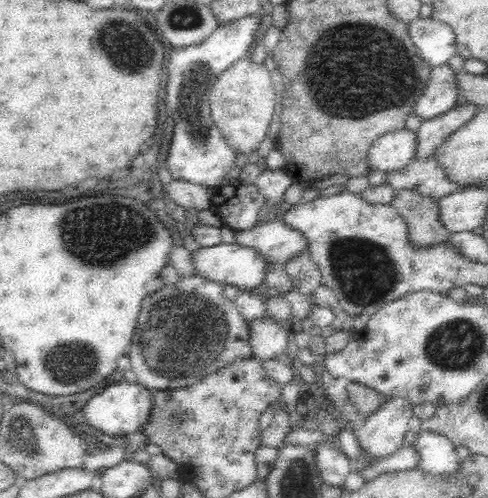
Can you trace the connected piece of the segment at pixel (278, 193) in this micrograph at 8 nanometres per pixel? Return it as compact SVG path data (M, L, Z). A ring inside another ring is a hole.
M268 169L262 171L255 180L255 186L265 198L265 203L272 206L273 212L284 202L284 194L293 183L292 177L282 169Z

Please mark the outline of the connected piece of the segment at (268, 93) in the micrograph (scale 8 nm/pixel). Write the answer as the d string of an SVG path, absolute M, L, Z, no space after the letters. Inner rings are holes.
M249 55L240 58L213 82L208 98L212 122L220 129L228 147L236 156L256 152L268 134L270 122L278 115L275 89L266 66L254 62Z

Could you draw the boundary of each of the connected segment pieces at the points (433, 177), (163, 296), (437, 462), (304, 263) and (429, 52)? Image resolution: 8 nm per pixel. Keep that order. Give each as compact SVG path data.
M432 155L423 161L413 161L405 170L388 172L386 185L394 192L407 189L438 199L448 197L458 190L464 190L446 179Z
M196 274L181 277L174 284L164 285L162 290L143 301L128 357L138 383L151 392L158 392L190 386L211 372L235 363L236 360L252 359L254 351L250 325L235 302L224 294L224 284Z
M420 430L412 445L420 451L420 464L416 467L423 468L429 473L452 472L459 465L459 457L455 446L448 440L434 432Z
M309 251L302 252L298 258L288 260L283 268L295 289L303 294L313 294L323 285L320 269L312 261Z
M430 16L411 20L408 26L420 56L430 66L442 66L457 54L456 33L448 23Z

